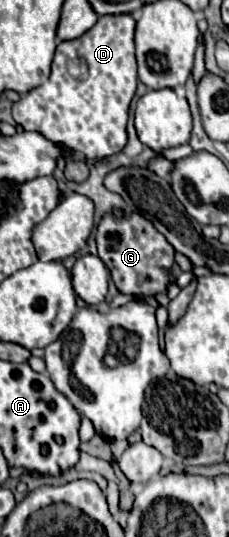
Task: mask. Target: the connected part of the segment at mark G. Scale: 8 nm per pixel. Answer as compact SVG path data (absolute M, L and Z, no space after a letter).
M112 210L104 214L96 226L96 246L98 256L106 264L120 294L144 298L168 290L172 280L170 268L174 266L176 250L158 230L154 230L150 220L142 218L140 214L124 214L122 210Z

